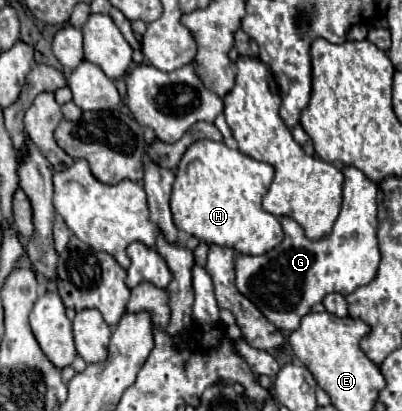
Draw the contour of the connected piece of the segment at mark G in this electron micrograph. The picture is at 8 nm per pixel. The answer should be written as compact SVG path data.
M344 166L344 204L328 236L310 240L302 226L288 216L282 216L284 240L262 256L238 254L236 288L244 294L278 330L292 332L316 302L330 292L348 296L358 286L368 284L378 270L380 252L376 240L376 184L358 168Z

